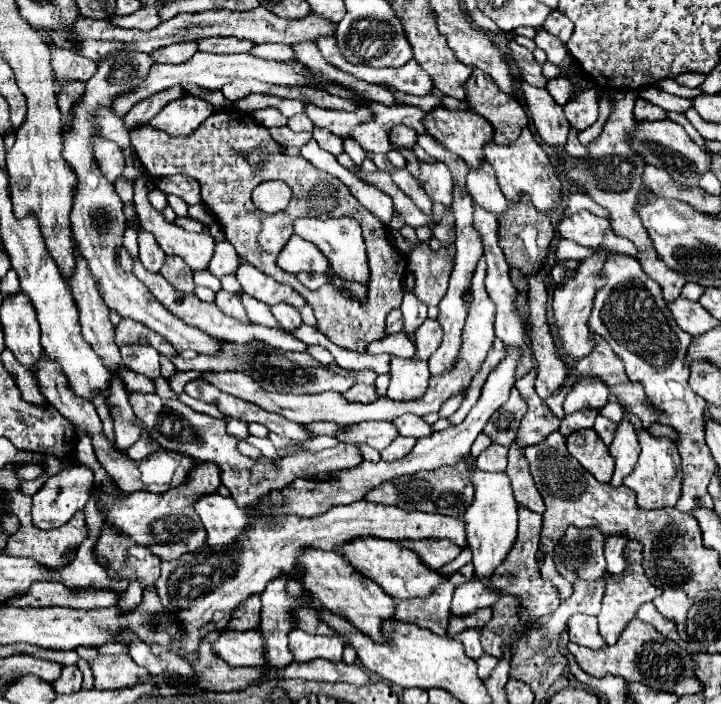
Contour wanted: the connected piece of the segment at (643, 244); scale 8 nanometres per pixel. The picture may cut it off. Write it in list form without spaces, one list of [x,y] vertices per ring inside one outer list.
[[[610,92],[612,100],[614,100],[614,108],[612,108],[612,116],[604,126],[604,132],[600,134],[600,138],[596,142],[592,142],[588,146],[590,156],[582,162],[572,162],[562,160],[566,166],[566,178],[570,180],[570,184],[574,186],[574,190],[586,190],[586,194],[590,198],[594,198],[594,202],[598,202],[600,206],[604,206],[610,212],[610,226],[618,236],[624,236],[628,240],[634,242],[638,254],[636,258],[642,264],[644,272],[650,274],[664,290],[664,298],[667,302],[671,302],[681,294],[681,290],[686,284],[686,279],[676,272],[672,272],[670,268],[666,268],[666,264],[660,260],[654,249],[652,242],[648,236],[642,222],[638,220],[634,208],[636,208],[636,200],[640,198],[642,192],[642,172],[646,168],[646,160],[642,160],[642,156],[638,156],[636,152],[632,152],[630,148],[630,132],[634,132],[634,128],[638,126],[634,122],[634,102],[638,92]]]

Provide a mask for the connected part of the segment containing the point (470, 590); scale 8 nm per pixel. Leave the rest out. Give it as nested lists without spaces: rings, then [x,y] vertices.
[[[470,580],[466,584],[460,584],[454,590],[450,612],[454,616],[474,614],[480,608],[490,608],[494,604],[494,600],[498,600],[496,592],[490,592],[484,584],[478,584],[478,582]]]

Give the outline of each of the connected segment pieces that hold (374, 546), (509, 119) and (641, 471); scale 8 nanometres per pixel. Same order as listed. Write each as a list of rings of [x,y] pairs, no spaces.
[[[362,538],[362,540],[352,540],[350,544],[342,546],[342,552],[346,556],[346,560],[364,576],[368,576],[370,580],[374,580],[384,592],[388,592],[392,598],[396,600],[408,600],[408,598],[426,598],[434,592],[434,588],[438,584],[442,584],[442,580],[448,580],[446,576],[438,574],[432,568],[426,568],[426,564],[422,564],[420,556],[408,548],[404,548],[398,542],[392,540],[382,540],[382,538]]]
[[[474,70],[466,82],[466,100],[494,126],[494,142],[500,146],[510,146],[514,138],[520,136],[522,128],[528,126],[526,112],[522,104],[500,92],[500,88],[482,70]]]
[[[624,412],[624,420],[634,424],[638,432],[638,442],[640,442],[640,456],[634,472],[624,478],[624,486],[632,488],[638,496],[638,506],[640,508],[664,508],[664,506],[676,506],[680,488],[682,488],[682,458],[678,456],[678,448],[670,438],[654,438],[648,434],[648,430],[638,424],[638,416],[632,412]]]

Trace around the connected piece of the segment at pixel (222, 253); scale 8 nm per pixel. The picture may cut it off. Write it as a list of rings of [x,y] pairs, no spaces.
[[[220,240],[216,242],[216,250],[214,250],[214,256],[210,260],[210,266],[208,270],[214,274],[214,276],[224,276],[224,274],[234,274],[238,268],[238,254],[234,250],[234,246],[228,242],[228,240]]]

